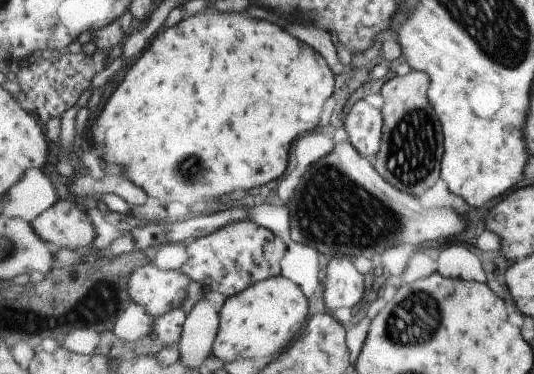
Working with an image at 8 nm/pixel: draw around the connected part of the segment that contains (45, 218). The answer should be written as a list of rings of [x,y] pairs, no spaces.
[[[70,200],[58,201],[39,214],[31,221],[31,227],[51,246],[60,249],[88,249],[95,237],[86,207],[76,206]]]

